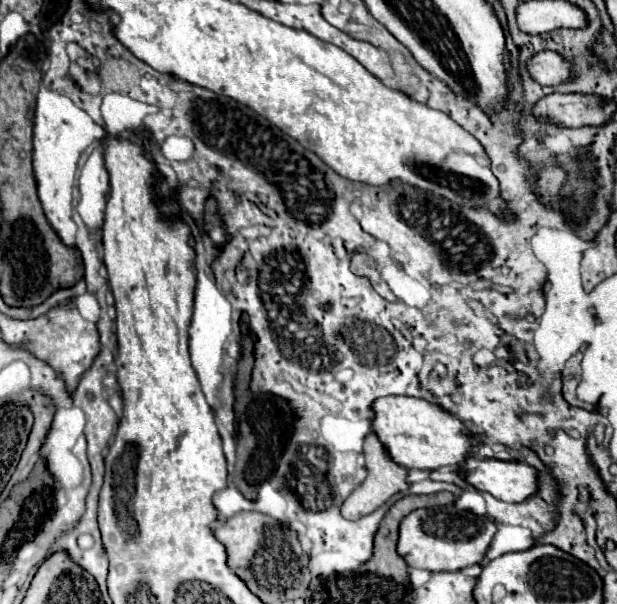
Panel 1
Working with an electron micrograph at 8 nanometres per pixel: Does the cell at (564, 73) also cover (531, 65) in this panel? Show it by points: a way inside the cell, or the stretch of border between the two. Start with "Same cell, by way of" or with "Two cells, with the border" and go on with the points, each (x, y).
Same cell, by way of (548, 69)

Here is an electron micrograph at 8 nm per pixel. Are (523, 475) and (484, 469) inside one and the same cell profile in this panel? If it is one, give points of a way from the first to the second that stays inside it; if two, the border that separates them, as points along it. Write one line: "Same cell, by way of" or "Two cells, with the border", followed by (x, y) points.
Same cell, by way of (503, 476)

